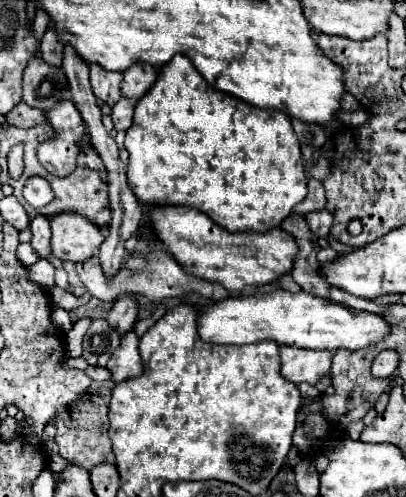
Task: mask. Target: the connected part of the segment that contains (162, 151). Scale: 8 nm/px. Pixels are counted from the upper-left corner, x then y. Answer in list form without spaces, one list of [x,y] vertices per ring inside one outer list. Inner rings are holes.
[[[174,55],[160,69],[152,89],[136,103],[134,123],[126,131],[124,145],[130,153],[128,185],[138,201],[150,207],[196,207],[228,231],[270,231],[306,197],[308,179],[290,117],[282,111],[262,111],[208,87],[206,79],[192,67],[186,55]]]

